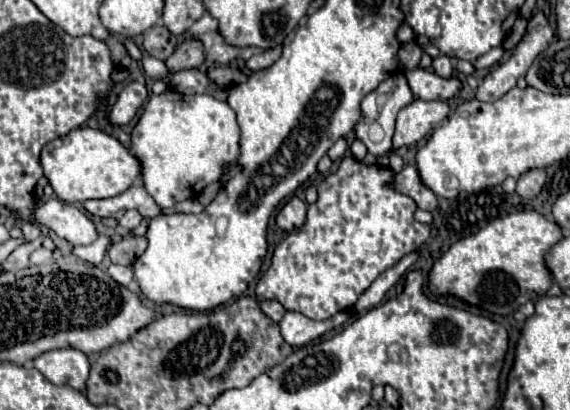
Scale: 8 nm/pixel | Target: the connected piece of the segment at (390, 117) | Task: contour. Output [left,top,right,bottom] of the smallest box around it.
[355,73,413,155]

